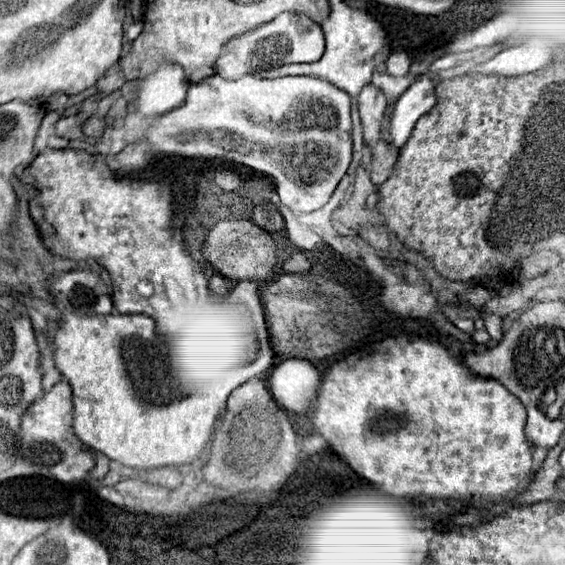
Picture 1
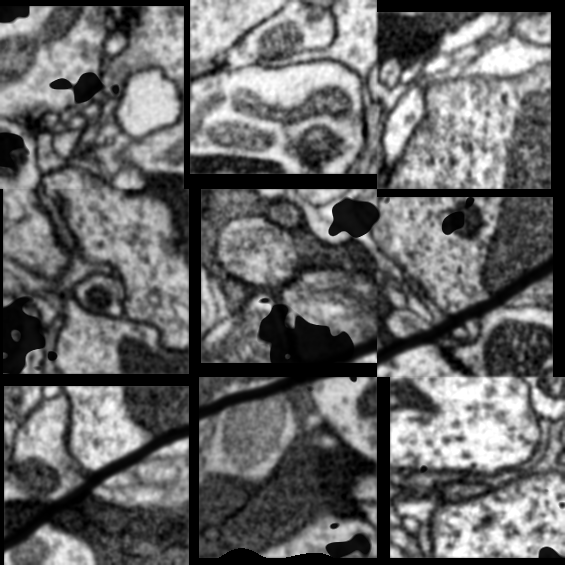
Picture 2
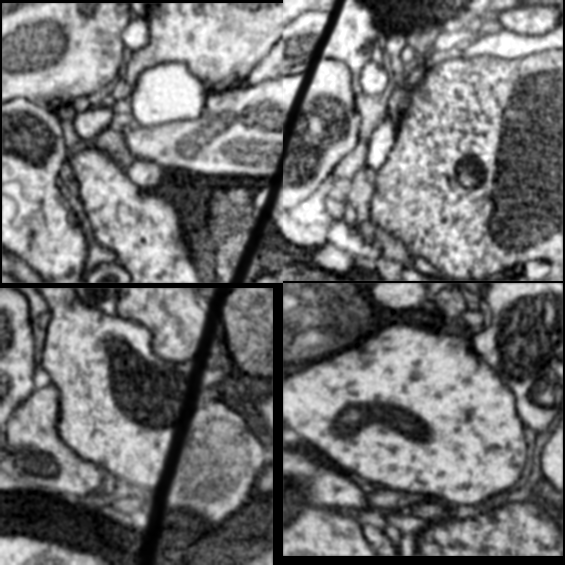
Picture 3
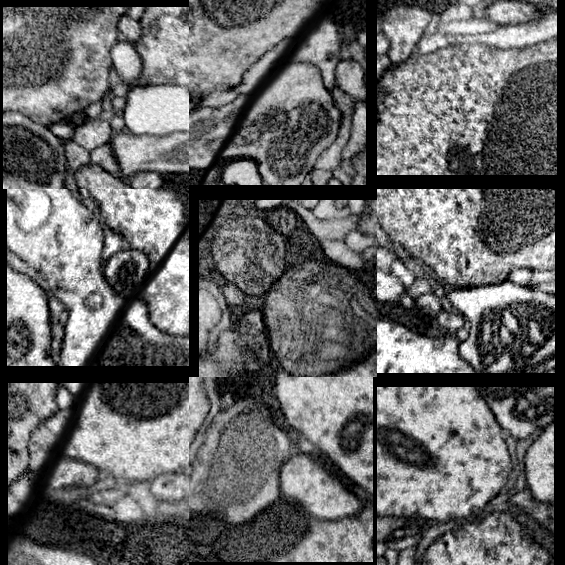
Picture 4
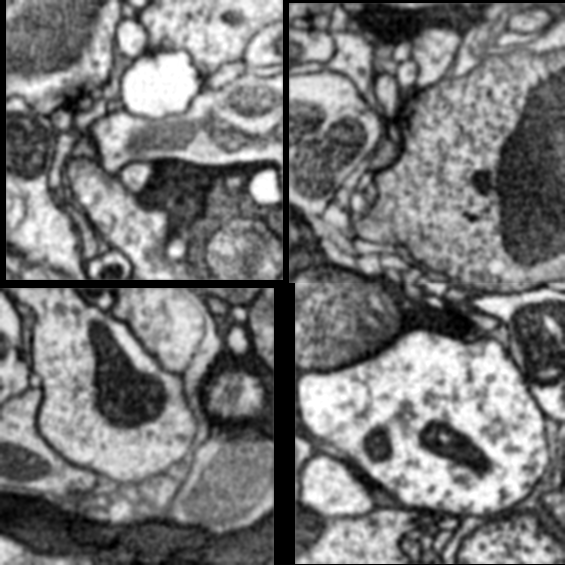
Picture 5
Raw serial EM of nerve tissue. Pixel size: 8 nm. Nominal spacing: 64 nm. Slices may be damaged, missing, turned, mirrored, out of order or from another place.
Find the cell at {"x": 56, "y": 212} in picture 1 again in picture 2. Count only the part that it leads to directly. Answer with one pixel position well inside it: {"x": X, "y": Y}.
{"x": 135, "y": 232}

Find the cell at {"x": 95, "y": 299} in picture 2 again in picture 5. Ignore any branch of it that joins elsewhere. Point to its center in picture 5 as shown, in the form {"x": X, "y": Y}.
{"x": 110, "y": 273}

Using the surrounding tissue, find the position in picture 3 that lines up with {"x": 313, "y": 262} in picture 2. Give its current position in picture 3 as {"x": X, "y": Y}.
{"x": 274, "y": 268}

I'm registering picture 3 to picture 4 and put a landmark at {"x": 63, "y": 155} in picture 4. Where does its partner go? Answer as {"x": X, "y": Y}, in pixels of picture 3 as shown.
{"x": 66, "y": 142}

